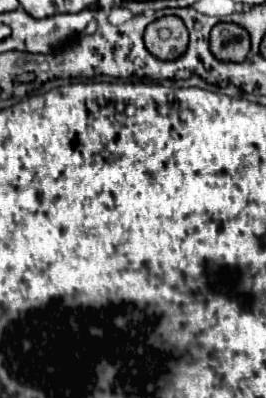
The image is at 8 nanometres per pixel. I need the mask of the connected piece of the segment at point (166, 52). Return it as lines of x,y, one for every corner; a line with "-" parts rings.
161,17
145,29
147,51
161,61
179,59
189,45
189,33
179,17

